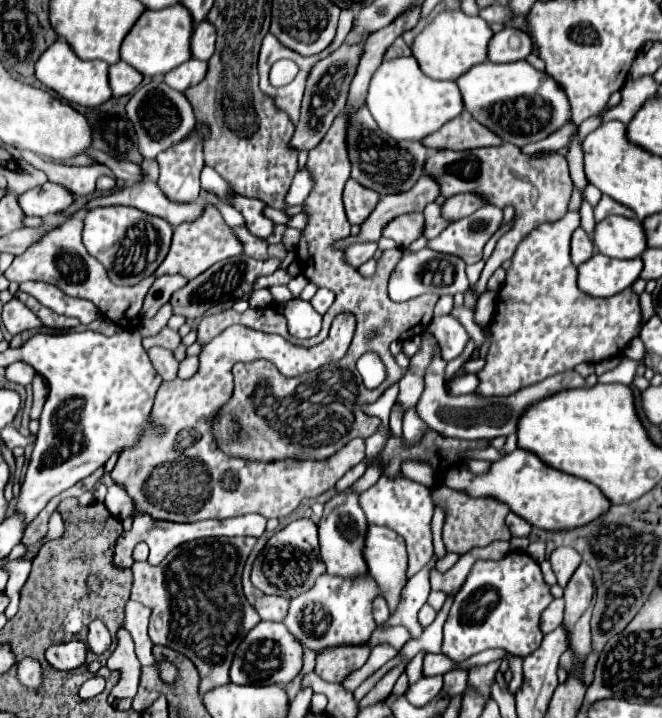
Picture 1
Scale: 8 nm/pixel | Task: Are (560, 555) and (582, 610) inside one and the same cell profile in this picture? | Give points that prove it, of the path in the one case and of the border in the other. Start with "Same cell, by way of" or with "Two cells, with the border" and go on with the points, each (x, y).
Two cells, with the border (564, 589), (566, 589), (573, 573), (583, 561)

